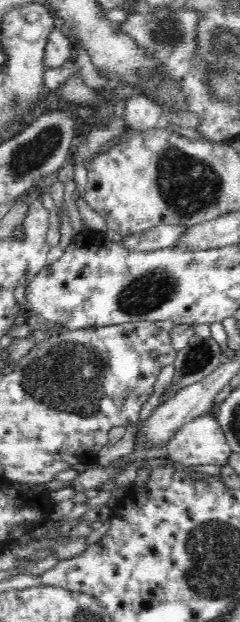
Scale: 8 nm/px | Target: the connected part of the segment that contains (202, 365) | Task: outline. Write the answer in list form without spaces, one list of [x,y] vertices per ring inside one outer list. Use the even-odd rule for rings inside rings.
[[[194,335],[191,343],[176,351],[173,380],[185,388],[209,377],[223,362],[221,348],[213,338]]]

